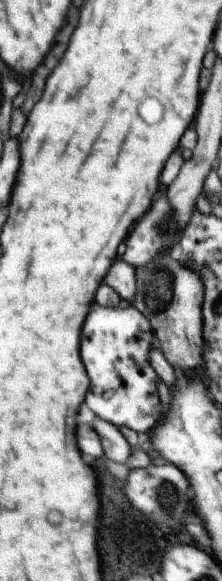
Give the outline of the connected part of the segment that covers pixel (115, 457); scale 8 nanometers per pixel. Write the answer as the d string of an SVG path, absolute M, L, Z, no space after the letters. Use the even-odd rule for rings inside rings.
M94 415L89 422L91 422L93 430L97 432L97 436L101 438L103 452L105 452L107 459L127 465L127 460L129 460L133 448L129 446L129 442L119 432L118 427L99 417L94 418Z

